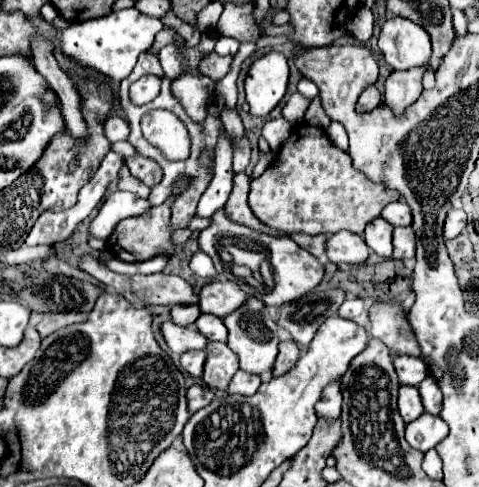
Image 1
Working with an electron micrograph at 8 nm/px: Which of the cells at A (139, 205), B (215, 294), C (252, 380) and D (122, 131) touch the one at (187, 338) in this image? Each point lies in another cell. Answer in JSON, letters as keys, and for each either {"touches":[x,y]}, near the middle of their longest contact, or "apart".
{"A":"apart","B":"apart","C":"apart","D":"apart"}

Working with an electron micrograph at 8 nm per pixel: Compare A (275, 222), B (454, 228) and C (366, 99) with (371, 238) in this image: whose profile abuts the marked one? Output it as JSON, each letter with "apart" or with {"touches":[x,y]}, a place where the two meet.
{"A":{"touches":[369,223]},"B":"apart","C":"apart"}

